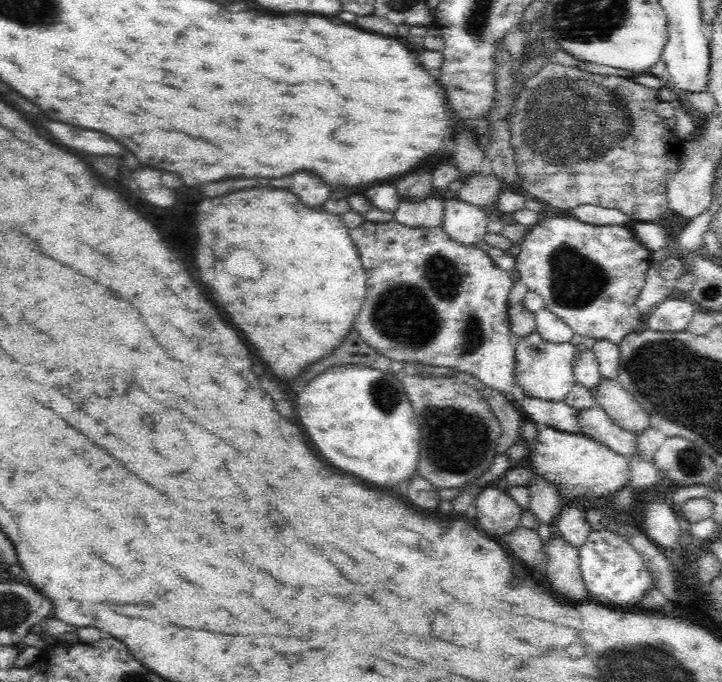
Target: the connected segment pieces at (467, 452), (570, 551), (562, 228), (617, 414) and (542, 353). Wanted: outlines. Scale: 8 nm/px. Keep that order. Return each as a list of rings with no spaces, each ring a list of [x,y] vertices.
[[[401,375],[420,428],[422,452],[418,474],[438,488],[464,488],[492,466],[501,426],[488,401],[473,387],[452,375]]]
[[[558,534],[548,540],[543,550],[550,588],[568,602],[588,600],[588,589],[580,568],[579,548],[570,546],[565,542],[565,538]]]
[[[554,216],[543,220],[540,223],[536,223],[531,228],[529,228],[526,234],[522,237],[522,240],[519,242],[521,245],[520,253],[515,256],[515,267],[516,272],[520,274],[524,286],[528,289],[529,292],[534,292],[540,294],[540,297],[544,300],[545,308],[550,310],[550,313],[556,314],[558,318],[566,322],[566,325],[572,329],[572,331],[582,337],[594,338],[597,340],[606,340],[612,342],[616,345],[620,345],[624,338],[628,334],[636,332],[638,324],[640,324],[640,318],[642,314],[639,312],[639,309],[635,306],[642,288],[645,286],[646,273],[648,272],[652,252],[650,252],[645,244],[642,244],[634,234],[634,231],[627,224],[616,224],[616,225],[594,225],[581,222],[576,219],[574,216]]]
[[[602,379],[593,390],[593,395],[612,422],[623,430],[638,435],[651,426],[644,407],[618,381]]]
[[[534,332],[522,339],[516,339],[516,394],[523,393],[530,398],[542,400],[564,401],[570,389],[576,384],[574,365],[579,350],[570,342],[556,344],[544,341],[538,332]]]

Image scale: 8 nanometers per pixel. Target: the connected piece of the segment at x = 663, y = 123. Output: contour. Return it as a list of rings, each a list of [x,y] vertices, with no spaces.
[[[546,63],[543,67],[540,67],[520,87],[520,91],[515,98],[515,106],[512,108],[511,146],[515,152],[518,177],[520,177],[519,185],[528,194],[532,194],[535,200],[540,203],[545,202],[548,206],[560,208],[560,210],[576,208],[576,206],[582,206],[582,204],[600,204],[604,208],[617,208],[635,221],[653,221],[660,218],[669,208],[667,182],[674,174],[676,166],[678,166],[679,156],[682,155],[683,141],[675,136],[673,130],[667,125],[667,119],[654,111],[654,106],[661,101],[658,91],[658,89],[646,87],[638,82],[628,80],[628,78],[622,78],[622,76],[592,74],[592,72],[584,72],[576,66],[568,66],[564,63]]]

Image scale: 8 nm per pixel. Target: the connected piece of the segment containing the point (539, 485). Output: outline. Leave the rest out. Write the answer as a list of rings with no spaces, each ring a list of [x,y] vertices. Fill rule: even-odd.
[[[539,477],[530,483],[528,488],[530,492],[528,509],[536,514],[539,522],[556,524],[558,514],[565,504],[557,488]]]

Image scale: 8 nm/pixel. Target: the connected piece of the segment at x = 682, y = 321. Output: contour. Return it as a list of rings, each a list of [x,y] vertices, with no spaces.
[[[666,300],[658,304],[648,318],[648,328],[654,331],[681,332],[692,322],[696,304],[684,300]]]

